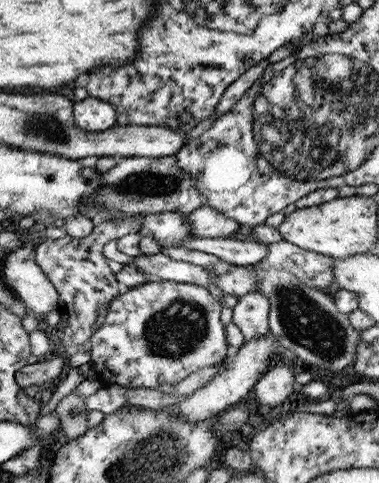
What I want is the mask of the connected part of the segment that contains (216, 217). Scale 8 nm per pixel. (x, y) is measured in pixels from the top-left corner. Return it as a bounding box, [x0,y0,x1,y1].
[183,204,242,238]

